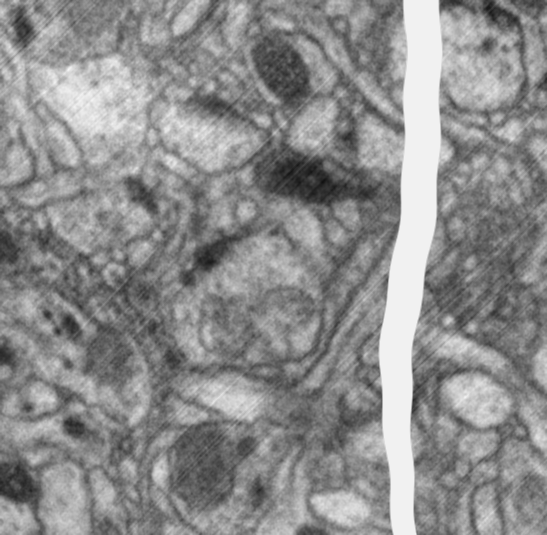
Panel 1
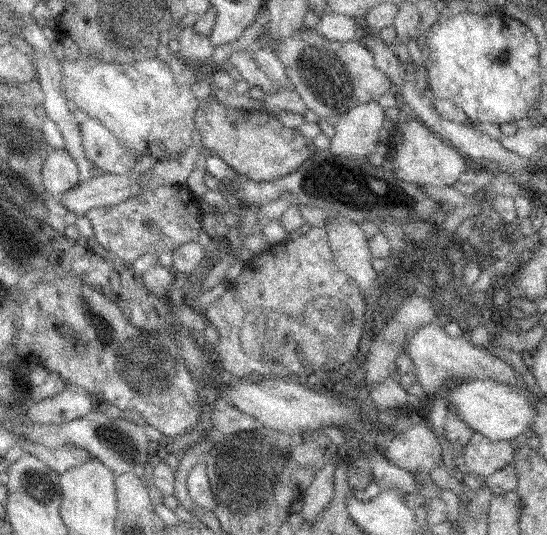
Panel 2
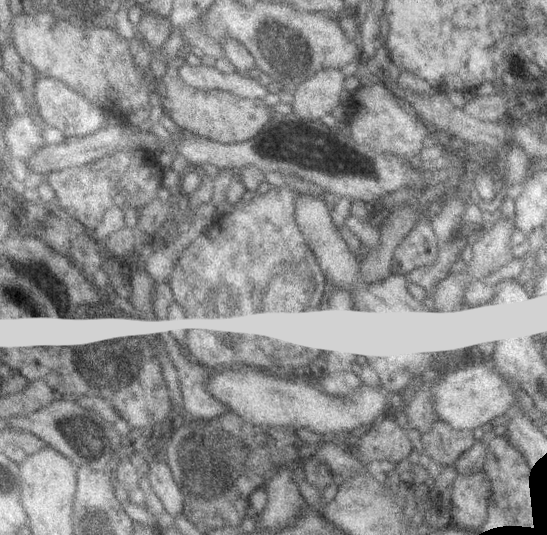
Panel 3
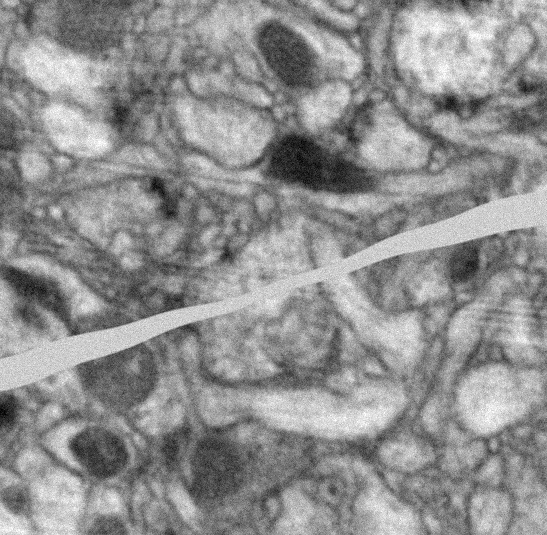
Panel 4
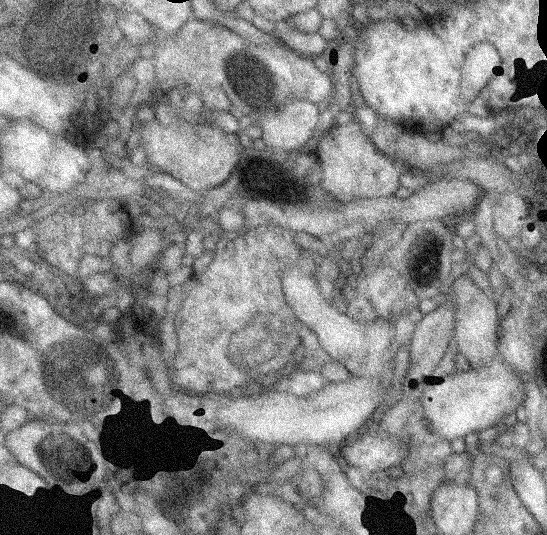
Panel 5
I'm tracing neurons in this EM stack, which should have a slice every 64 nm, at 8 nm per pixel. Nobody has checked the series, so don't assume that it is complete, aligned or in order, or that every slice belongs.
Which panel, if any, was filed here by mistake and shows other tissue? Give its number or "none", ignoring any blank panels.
none

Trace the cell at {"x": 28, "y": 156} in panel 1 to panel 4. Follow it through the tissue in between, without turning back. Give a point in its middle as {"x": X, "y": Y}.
{"x": 35, "y": 170}

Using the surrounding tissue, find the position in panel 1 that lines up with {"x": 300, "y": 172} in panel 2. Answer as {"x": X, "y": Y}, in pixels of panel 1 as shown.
{"x": 254, "y": 164}

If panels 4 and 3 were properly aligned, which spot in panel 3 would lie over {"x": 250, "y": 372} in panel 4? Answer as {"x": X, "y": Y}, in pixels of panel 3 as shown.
{"x": 238, "y": 360}

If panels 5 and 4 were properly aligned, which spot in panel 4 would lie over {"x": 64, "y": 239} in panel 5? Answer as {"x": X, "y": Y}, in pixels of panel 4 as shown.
{"x": 97, "y": 213}

